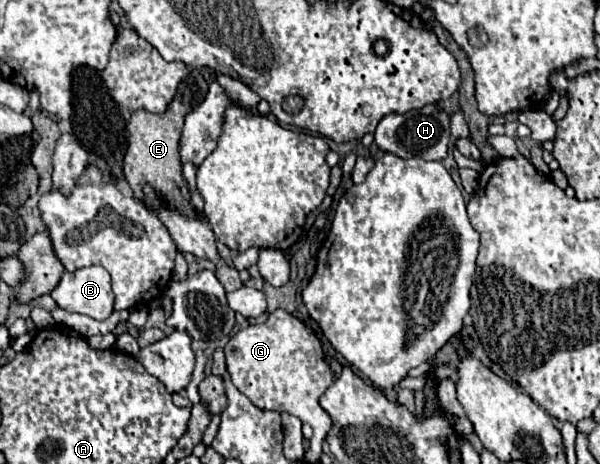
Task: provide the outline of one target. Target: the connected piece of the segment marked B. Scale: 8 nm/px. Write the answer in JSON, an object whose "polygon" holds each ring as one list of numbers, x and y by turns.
{"polygon":[[99,265,65,271,59,285,51,291,51,297,61,309,89,315,97,321,103,321,113,313,111,275]]}

